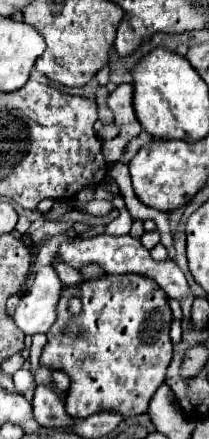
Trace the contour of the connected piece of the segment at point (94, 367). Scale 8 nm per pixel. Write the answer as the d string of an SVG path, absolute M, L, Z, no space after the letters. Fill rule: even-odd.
M104 275L62 287L56 313L58 319L46 333L48 343L40 363L68 373L70 389L64 401L68 415L88 417L112 411L130 419L146 413L172 361L172 311L164 291L152 279L144 279L144 275ZM74 295L82 299L82 313L78 317L68 313L68 301ZM64 327L70 327L70 331L64 333Z

